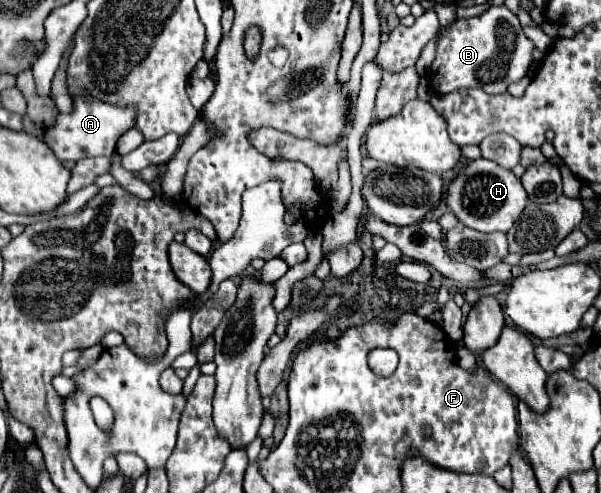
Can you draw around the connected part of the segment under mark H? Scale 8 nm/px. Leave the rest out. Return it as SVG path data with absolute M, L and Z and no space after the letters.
M476 159L468 163L466 169L454 179L444 199L450 205L452 213L460 219L460 223L482 233L506 233L524 211L528 195L522 187L522 181L512 171L502 169L488 159Z

